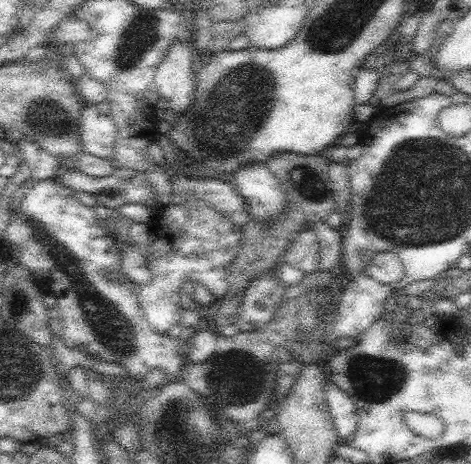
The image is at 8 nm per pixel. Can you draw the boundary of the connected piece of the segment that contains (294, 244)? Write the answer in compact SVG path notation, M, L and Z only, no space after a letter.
M306 228L289 244L281 261L298 266L305 273L316 272L319 267L320 243L317 232Z

